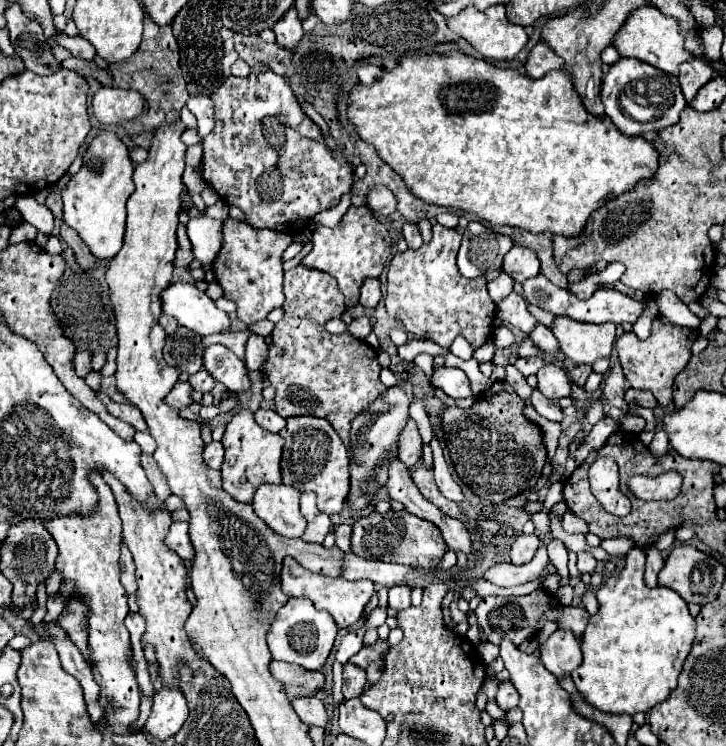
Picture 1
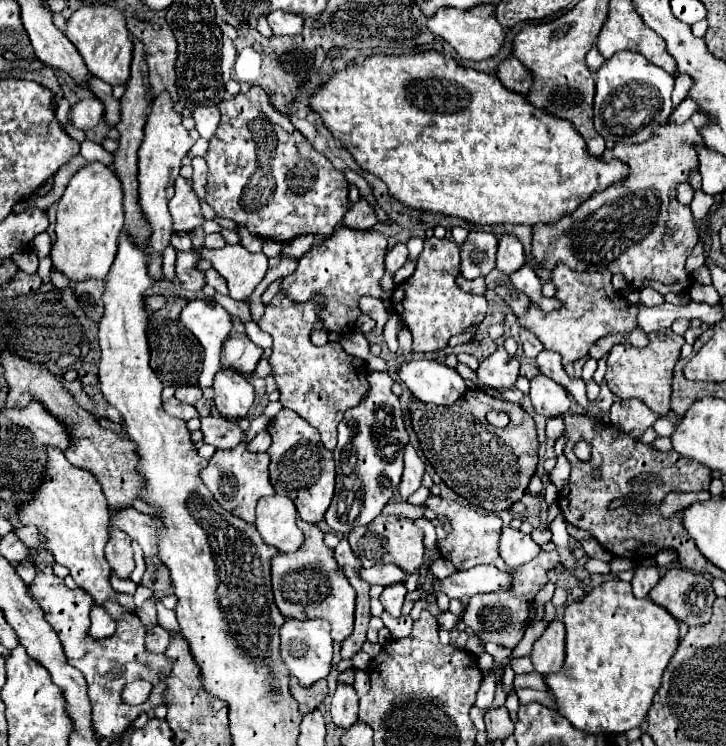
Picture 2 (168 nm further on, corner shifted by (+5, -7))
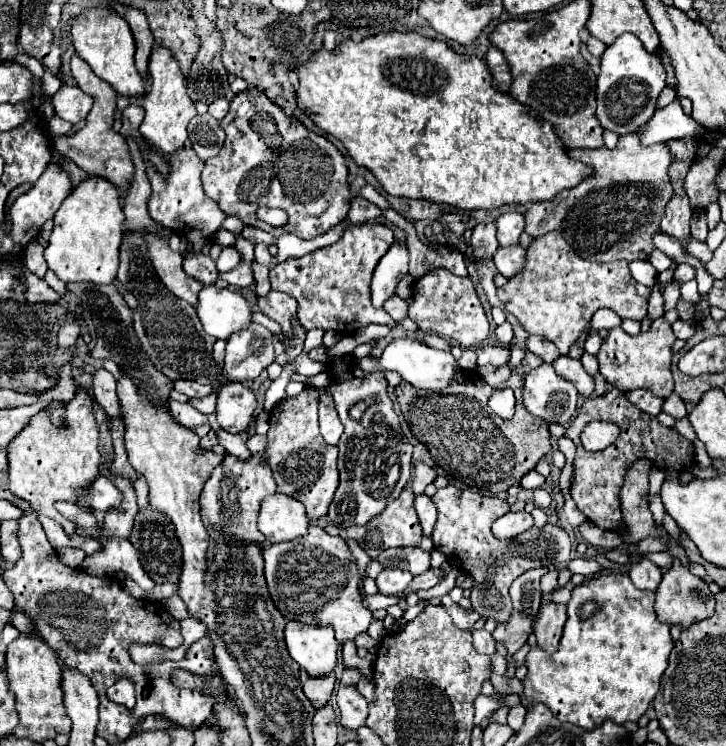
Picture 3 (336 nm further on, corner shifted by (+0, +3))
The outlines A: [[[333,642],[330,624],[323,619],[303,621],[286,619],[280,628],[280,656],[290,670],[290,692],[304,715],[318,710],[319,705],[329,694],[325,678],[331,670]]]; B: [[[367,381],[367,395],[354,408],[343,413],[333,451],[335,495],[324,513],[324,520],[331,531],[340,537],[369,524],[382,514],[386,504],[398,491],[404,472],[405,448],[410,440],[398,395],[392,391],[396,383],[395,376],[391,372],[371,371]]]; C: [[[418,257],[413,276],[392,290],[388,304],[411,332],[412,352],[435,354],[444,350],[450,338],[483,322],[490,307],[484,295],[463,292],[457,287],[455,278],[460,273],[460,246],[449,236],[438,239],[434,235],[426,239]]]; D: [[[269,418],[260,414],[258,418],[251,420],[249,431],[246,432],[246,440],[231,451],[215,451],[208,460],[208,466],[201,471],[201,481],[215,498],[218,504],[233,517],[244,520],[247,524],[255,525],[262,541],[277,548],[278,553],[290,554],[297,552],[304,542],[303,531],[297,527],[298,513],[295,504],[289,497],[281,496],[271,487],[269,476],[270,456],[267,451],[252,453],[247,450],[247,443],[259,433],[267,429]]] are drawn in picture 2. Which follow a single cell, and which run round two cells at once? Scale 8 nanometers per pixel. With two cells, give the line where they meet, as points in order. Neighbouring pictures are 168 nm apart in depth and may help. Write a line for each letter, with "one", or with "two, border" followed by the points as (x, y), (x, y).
A: two, border (290, 677), (293, 676), (305, 687), (310, 686), (317, 680), (324, 679)
B: one
C: one
D: two, border (275, 493), (264, 496), (256, 503), (254, 524)

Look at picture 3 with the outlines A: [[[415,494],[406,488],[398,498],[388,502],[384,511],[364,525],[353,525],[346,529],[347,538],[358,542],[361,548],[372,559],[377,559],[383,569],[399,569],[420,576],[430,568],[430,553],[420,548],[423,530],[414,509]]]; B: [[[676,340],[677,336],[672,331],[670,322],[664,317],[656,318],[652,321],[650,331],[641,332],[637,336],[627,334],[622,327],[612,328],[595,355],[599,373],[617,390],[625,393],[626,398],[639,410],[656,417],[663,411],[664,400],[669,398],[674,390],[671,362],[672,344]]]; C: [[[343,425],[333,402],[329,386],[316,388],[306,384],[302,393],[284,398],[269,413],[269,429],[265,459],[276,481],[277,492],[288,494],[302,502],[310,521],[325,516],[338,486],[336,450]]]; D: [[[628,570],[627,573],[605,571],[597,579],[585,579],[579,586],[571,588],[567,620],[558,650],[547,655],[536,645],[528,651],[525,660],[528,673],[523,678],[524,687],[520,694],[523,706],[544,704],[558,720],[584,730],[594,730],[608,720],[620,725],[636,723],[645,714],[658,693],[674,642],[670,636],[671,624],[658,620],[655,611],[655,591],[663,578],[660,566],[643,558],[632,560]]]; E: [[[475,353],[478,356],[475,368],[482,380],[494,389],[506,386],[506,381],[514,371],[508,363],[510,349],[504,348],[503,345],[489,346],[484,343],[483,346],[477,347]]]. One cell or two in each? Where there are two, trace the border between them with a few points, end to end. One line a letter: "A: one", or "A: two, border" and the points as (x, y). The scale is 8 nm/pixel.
A: two, border (418, 547), (411, 545), (387, 547), (377, 556), (377, 559)
B: two, border (625, 393), (636, 387), (642, 387), (663, 400)
C: two, border (305, 389), (312, 390), (316, 394), (319, 434), (329, 444), (336, 446)
D: two, border (628, 572), (628, 576), (636, 587), (654, 591)
E: two, border (508, 365), (495, 366), (486, 364), (477, 370)

